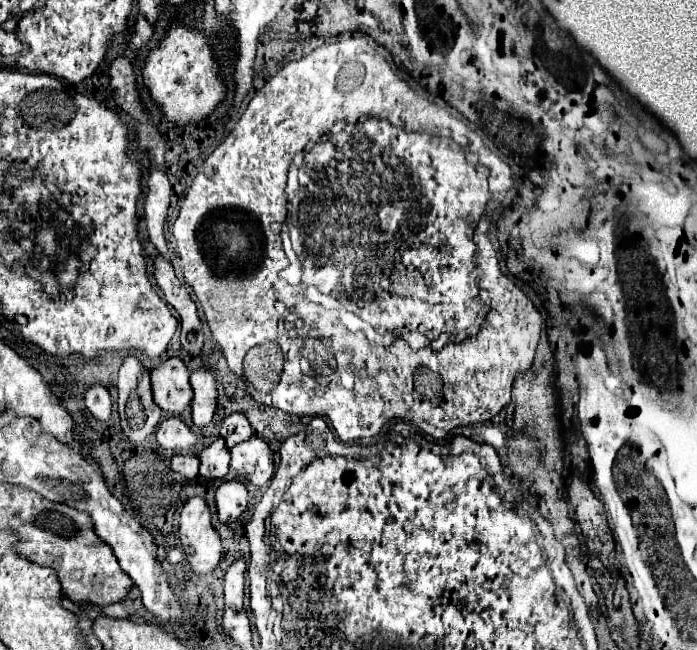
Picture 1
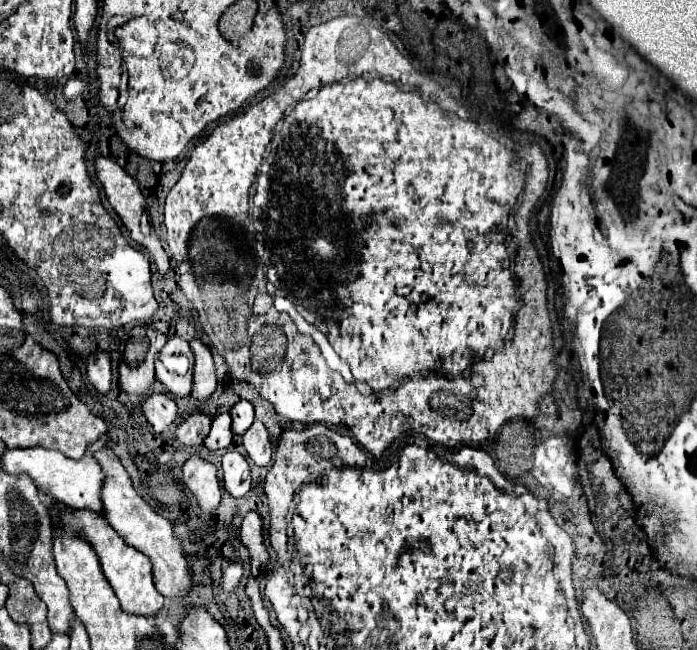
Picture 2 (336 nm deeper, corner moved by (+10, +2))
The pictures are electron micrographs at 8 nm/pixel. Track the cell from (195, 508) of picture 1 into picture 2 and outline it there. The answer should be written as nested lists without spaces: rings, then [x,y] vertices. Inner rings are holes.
[[[191,456],[183,464],[183,482],[197,498],[203,514],[213,514],[221,500],[221,488],[217,480],[217,468],[201,456]]]

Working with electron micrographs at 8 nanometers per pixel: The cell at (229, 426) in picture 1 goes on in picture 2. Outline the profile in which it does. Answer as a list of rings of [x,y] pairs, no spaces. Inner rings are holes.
[[[241,400],[237,402],[233,408],[231,408],[231,418],[233,418],[233,424],[231,424],[231,430],[233,434],[245,434],[249,430],[249,426],[253,424],[253,404],[247,402],[247,400]]]

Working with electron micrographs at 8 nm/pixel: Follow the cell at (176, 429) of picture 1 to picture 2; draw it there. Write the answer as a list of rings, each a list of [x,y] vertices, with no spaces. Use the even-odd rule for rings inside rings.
[[[151,394],[143,402],[143,414],[155,432],[163,432],[177,420],[177,404],[165,394]]]

